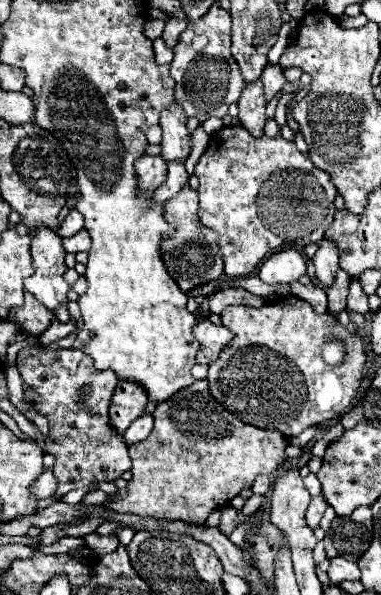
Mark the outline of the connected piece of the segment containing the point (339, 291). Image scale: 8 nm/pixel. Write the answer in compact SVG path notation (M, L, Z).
M337 270L335 274L335 282L333 286L327 288L327 298L329 298L329 312L339 312L341 308L345 308L345 300L347 300L347 290L349 290L349 282L351 276L345 270Z

